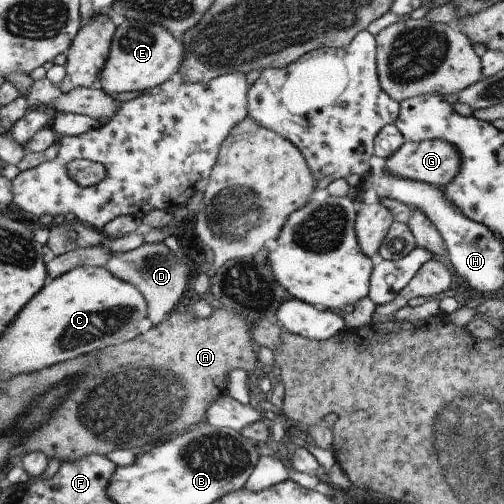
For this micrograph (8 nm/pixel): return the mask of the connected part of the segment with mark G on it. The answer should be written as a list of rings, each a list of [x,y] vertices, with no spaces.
[[[444,140],[404,141],[390,157],[384,160],[382,170],[393,176],[441,188],[453,178],[457,172],[458,164],[457,151],[452,147],[452,144]]]

